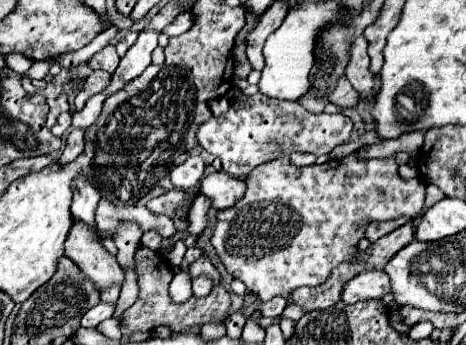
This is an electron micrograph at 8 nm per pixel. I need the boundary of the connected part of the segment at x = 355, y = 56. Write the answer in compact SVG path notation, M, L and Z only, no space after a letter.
M356 37L354 43L352 43L352 49L350 49L350 61L348 61L348 67L344 71L346 79L352 83L352 87L360 93L360 97L368 97L372 95L374 91L374 75L370 75L370 59L368 59L368 53L366 53L366 39L362 37Z

